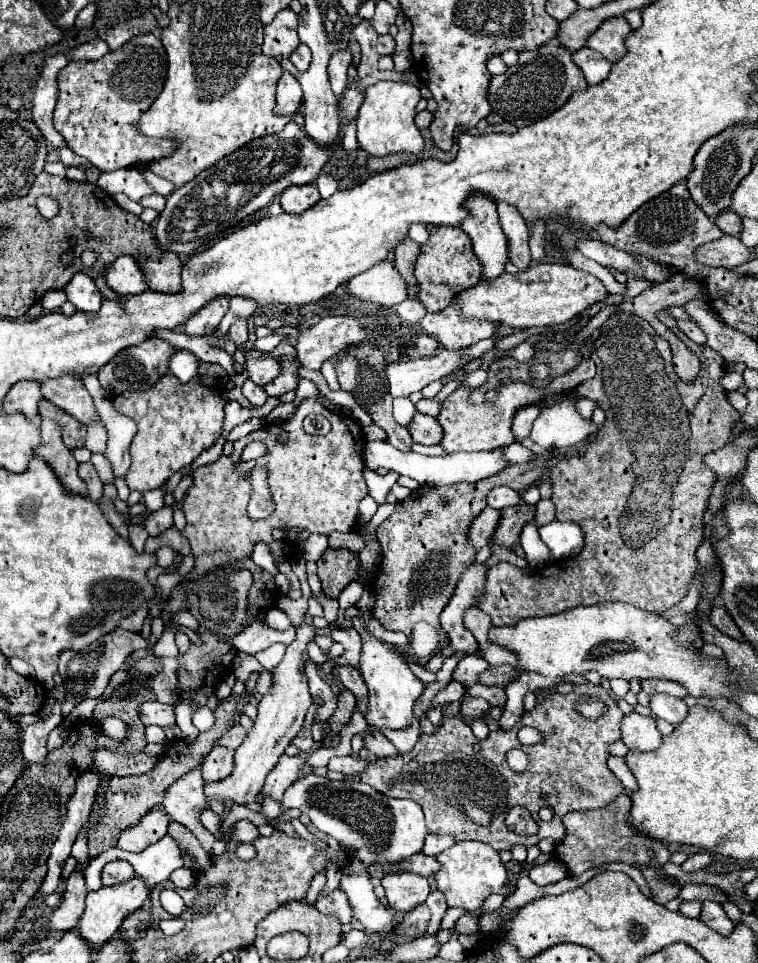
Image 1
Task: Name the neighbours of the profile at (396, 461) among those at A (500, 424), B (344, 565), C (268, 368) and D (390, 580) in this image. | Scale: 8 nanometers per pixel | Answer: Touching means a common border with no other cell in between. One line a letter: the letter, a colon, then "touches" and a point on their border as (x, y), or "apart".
A: touches (475, 451)
B: apart
C: apart
D: touches (465, 481)

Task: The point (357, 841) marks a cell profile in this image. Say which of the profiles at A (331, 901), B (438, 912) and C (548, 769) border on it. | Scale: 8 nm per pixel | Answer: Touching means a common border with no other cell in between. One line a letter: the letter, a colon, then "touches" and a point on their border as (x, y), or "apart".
A: apart
B: apart
C: touches (393, 797)

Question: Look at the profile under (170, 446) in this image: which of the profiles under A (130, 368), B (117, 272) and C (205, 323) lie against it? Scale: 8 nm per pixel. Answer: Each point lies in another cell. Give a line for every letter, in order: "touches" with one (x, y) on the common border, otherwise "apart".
A: touches (145, 389)
B: apart
C: apart

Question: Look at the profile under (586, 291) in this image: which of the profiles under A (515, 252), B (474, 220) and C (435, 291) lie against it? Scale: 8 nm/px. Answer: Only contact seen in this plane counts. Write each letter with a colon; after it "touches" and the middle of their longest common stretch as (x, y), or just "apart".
A: touches (526, 269)
B: touches (494, 277)
C: touches (465, 289)

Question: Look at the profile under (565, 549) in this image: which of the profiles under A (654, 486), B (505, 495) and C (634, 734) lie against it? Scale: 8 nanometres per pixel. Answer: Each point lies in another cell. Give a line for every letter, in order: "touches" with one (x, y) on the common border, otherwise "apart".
A: touches (583, 537)
B: apart
C: apart

